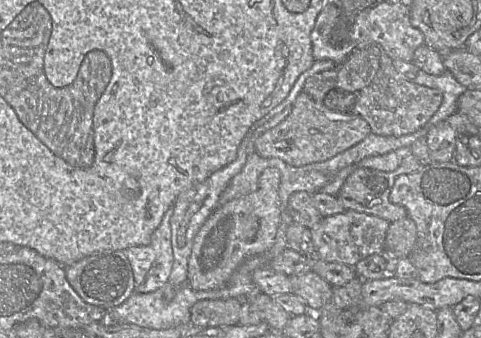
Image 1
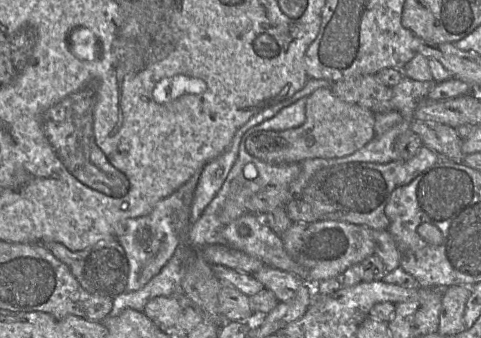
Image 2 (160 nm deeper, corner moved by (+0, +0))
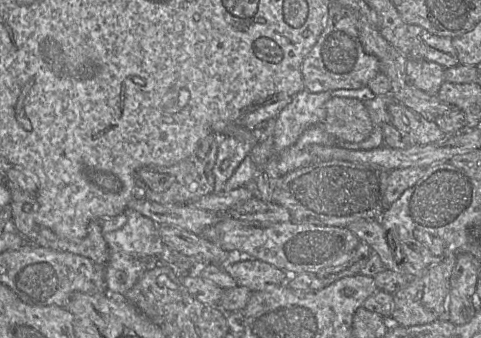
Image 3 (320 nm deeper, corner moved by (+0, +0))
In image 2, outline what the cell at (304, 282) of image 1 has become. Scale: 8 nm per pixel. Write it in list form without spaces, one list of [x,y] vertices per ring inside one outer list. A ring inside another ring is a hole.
[[[264,265],[253,275],[265,289],[274,293],[279,302],[286,302],[294,298],[299,288],[306,283],[290,272],[267,265]]]

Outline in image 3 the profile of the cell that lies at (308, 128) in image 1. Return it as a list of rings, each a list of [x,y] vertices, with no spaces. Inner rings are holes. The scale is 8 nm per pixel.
[[[333,96],[325,107],[324,127],[338,140],[361,142],[371,134],[373,123],[361,100]]]

